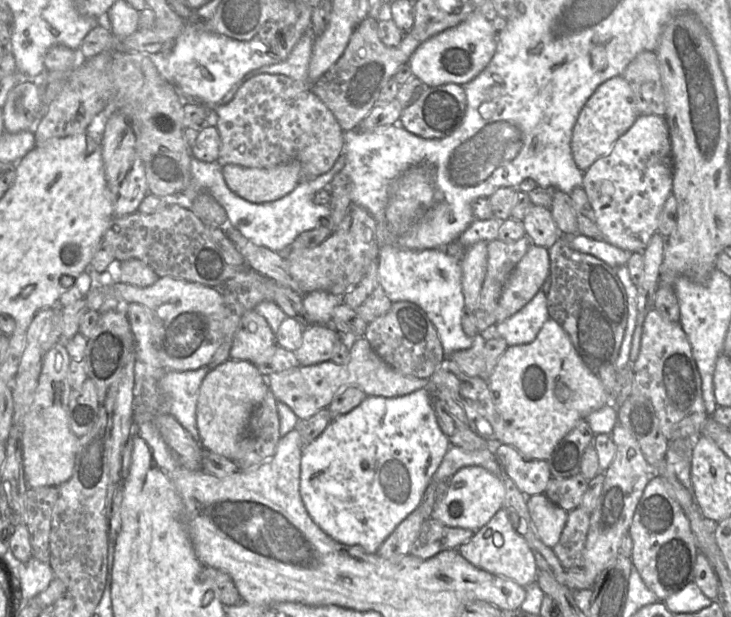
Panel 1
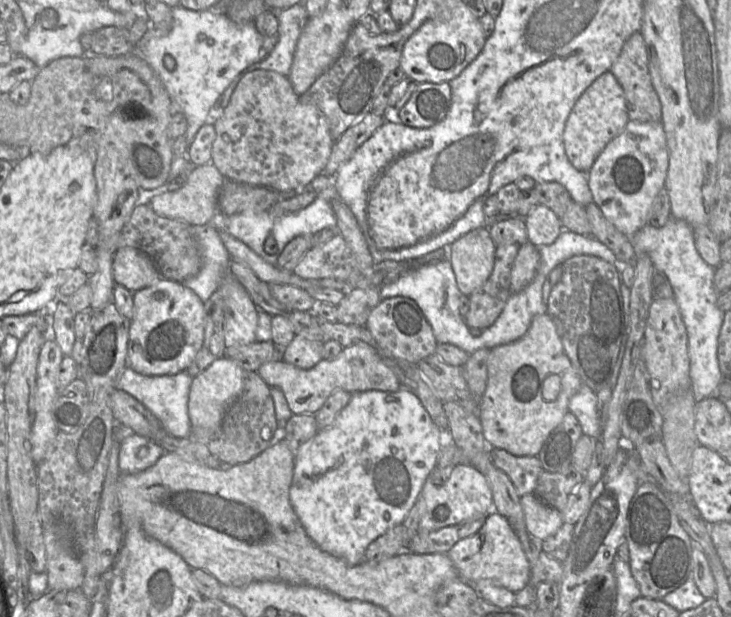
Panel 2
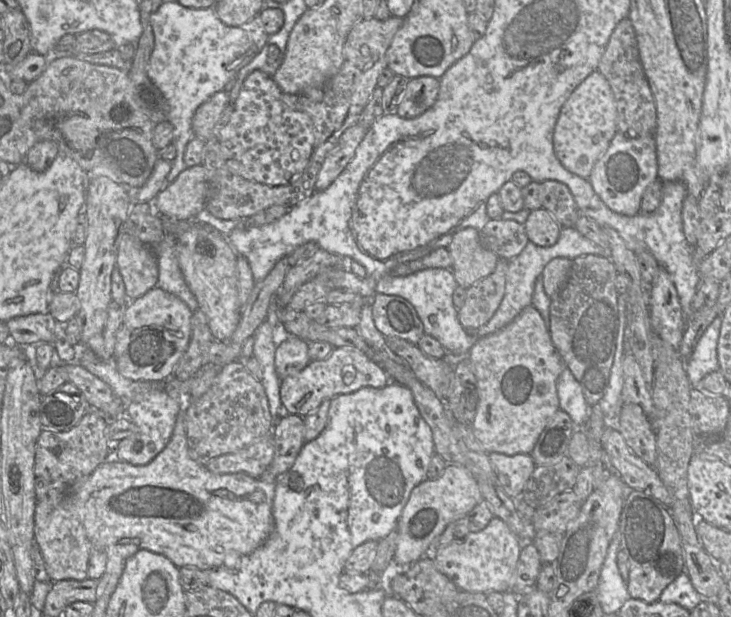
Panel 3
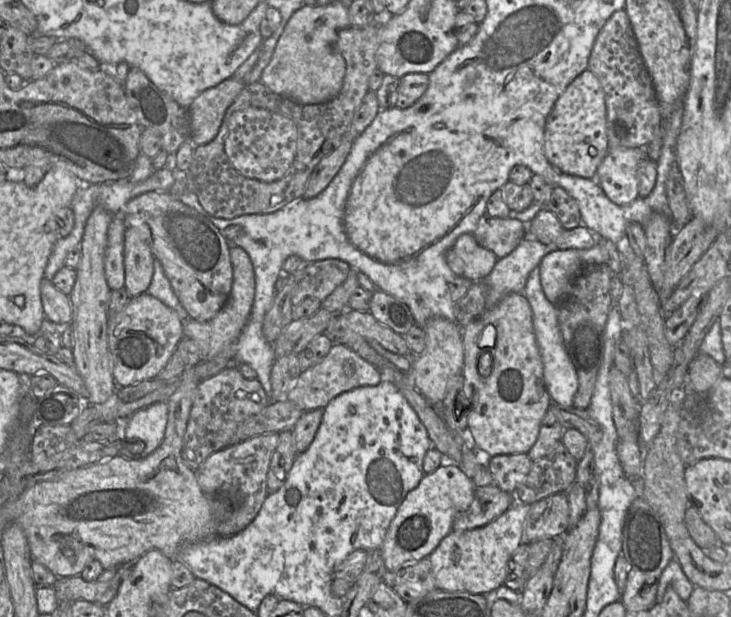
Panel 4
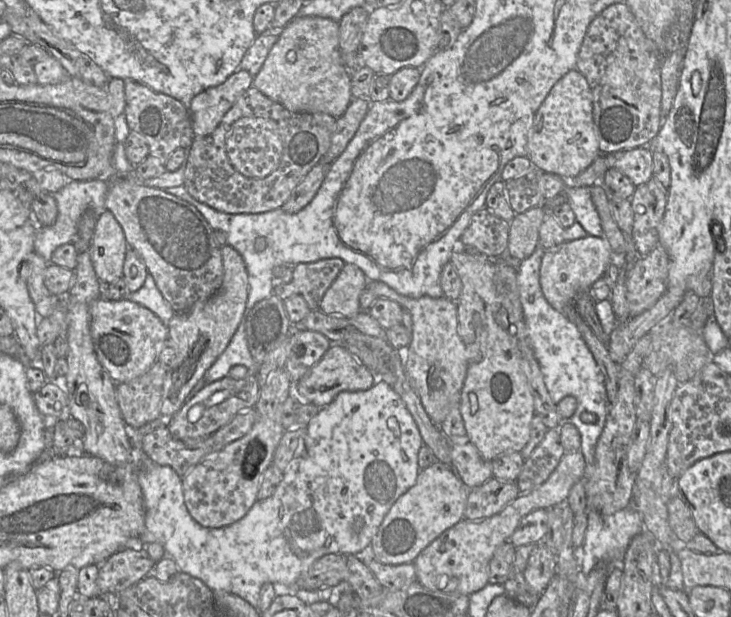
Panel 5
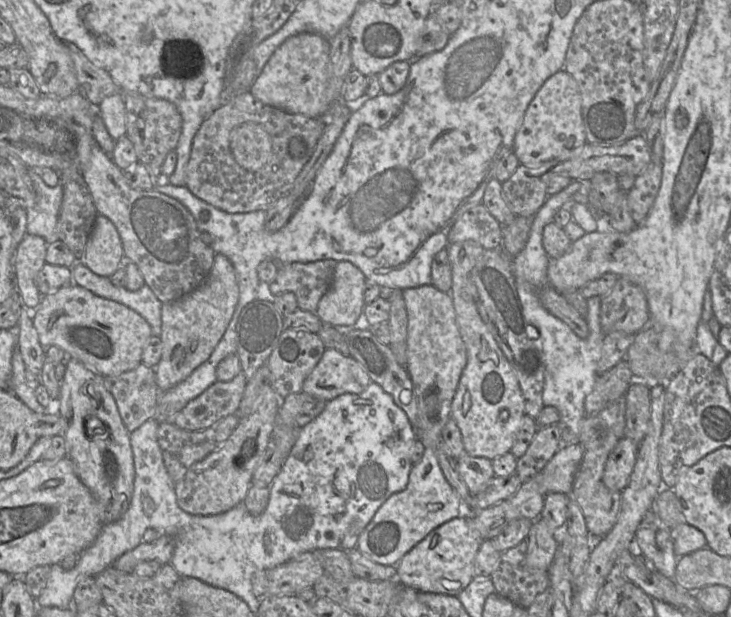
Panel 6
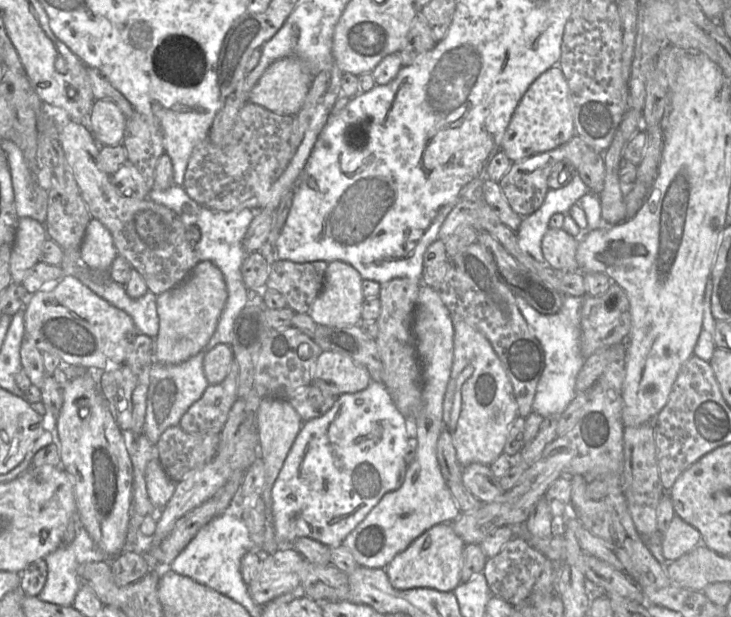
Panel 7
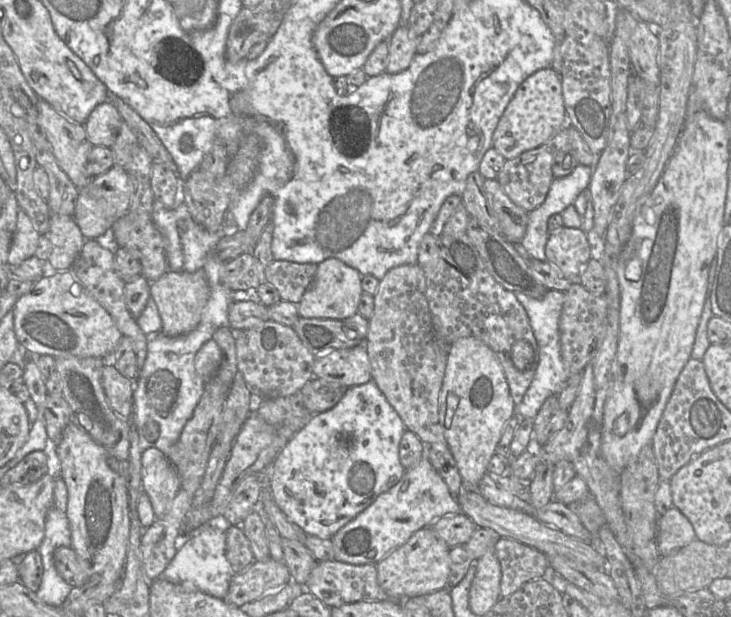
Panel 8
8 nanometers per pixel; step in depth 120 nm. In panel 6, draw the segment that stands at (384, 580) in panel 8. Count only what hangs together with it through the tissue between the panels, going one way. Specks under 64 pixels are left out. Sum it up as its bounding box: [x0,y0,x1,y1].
[395,518,484,596]

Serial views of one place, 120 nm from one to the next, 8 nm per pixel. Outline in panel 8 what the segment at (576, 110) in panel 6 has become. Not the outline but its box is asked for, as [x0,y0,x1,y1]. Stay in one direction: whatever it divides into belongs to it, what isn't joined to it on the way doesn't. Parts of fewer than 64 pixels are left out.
[492,67,569,160]

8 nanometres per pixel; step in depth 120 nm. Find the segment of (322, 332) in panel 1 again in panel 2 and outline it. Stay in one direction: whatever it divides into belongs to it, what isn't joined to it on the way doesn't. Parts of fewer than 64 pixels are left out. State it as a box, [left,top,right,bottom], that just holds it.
[281,336,325,369]

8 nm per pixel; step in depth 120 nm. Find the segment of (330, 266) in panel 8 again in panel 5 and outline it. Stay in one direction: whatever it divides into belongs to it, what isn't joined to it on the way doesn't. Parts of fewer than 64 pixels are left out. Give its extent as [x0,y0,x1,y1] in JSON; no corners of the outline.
[318,264,369,317]

